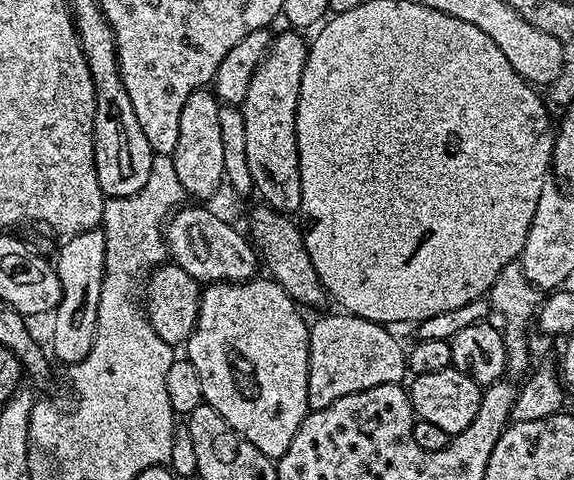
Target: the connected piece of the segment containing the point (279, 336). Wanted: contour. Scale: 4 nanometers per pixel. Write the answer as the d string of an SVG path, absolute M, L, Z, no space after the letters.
M254 277L245 283L210 283L202 290L199 301L199 313L197 314L197 324L191 333L187 344L187 357L191 365L195 365L195 370L199 372L199 381L203 384L203 397L235 429L241 434L241 438L251 441L259 453L263 453L267 458L274 461L281 459L283 453L295 441L295 433L299 429L301 422L309 414L309 402L307 401L307 377L309 376L309 323L304 319L302 308L294 303L292 297L285 292L272 277Z

